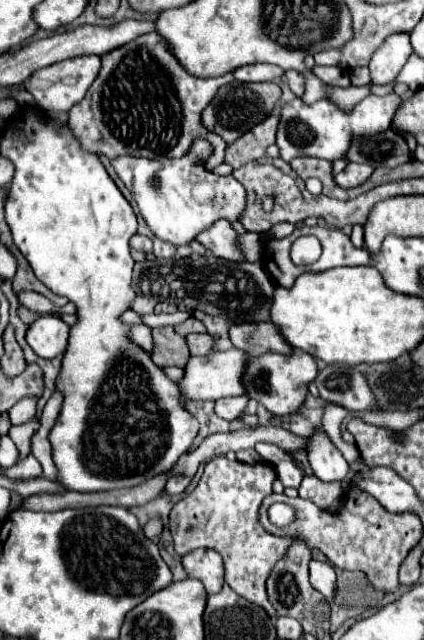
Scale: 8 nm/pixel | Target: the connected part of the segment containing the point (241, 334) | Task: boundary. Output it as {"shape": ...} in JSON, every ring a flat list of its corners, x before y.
{"shape":[[271,322,231,324,229,338,235,348,239,348,251,356,263,356,267,352,279,352,279,354,293,352,293,348,287,346,283,336]]}

